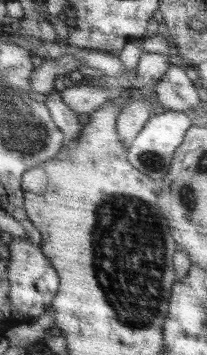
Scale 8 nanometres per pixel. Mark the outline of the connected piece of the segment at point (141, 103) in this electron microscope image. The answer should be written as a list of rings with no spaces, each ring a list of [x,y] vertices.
[[[143,98],[135,99],[127,106],[123,106],[123,110],[117,117],[115,129],[126,148],[133,143],[135,136],[139,135],[139,131],[143,129],[145,123],[160,110],[159,105]]]

